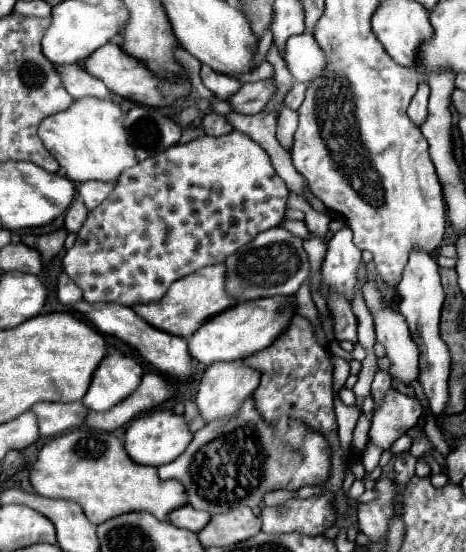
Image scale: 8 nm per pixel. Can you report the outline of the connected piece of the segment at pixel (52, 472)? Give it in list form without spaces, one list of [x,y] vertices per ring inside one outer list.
[[[70,430],[54,440],[50,440],[38,454],[38,460],[30,472],[30,482],[34,490],[46,498],[60,498],[60,500],[72,500],[82,506],[86,512],[86,518],[92,524],[102,524],[110,518],[116,518],[120,514],[128,512],[150,512],[158,520],[166,520],[168,514],[186,502],[186,488],[178,480],[160,480],[156,466],[142,466],[136,464],[124,448],[124,442],[114,436],[112,432],[102,430]]]

